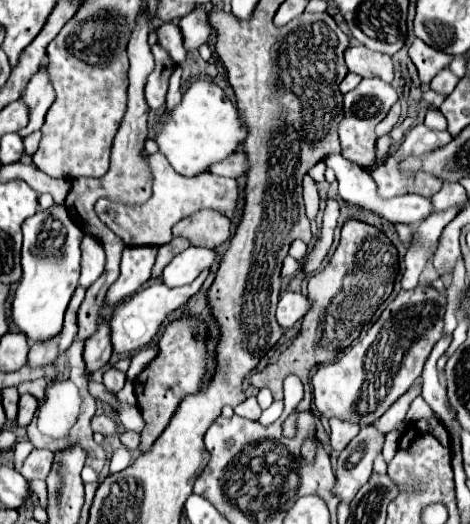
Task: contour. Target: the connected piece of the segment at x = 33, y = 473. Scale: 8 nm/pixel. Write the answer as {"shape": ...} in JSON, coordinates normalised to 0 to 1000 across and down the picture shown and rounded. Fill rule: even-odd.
{"shape":[[[70,857],[62,865],[62,872],[53,876],[53,884],[49,884],[45,906],[57,918],[66,918],[66,914],[96,914],[104,906],[104,899],[109,899],[113,872],[117,872],[117,865],[104,861],[104,857]]]}

